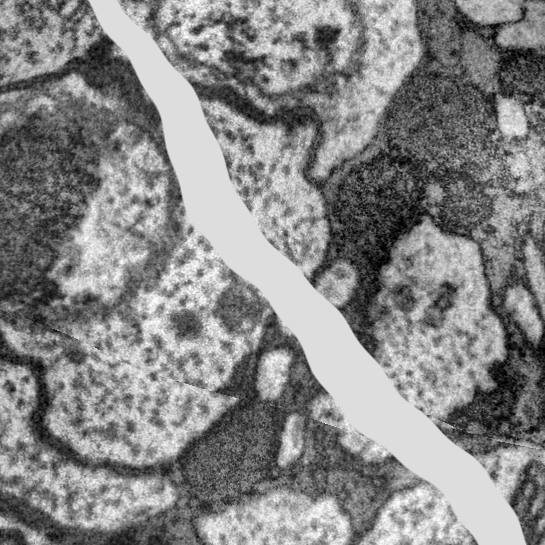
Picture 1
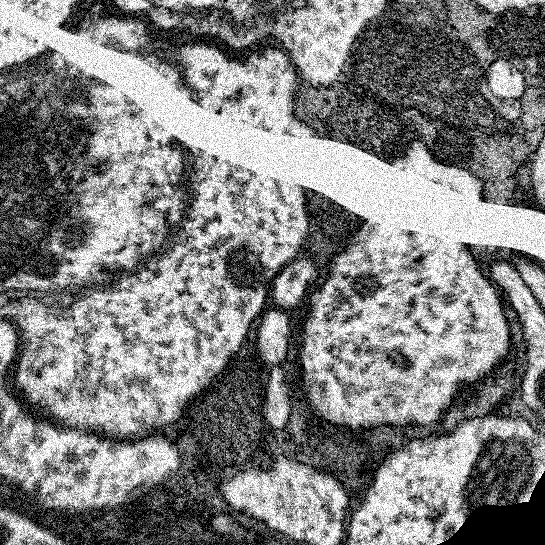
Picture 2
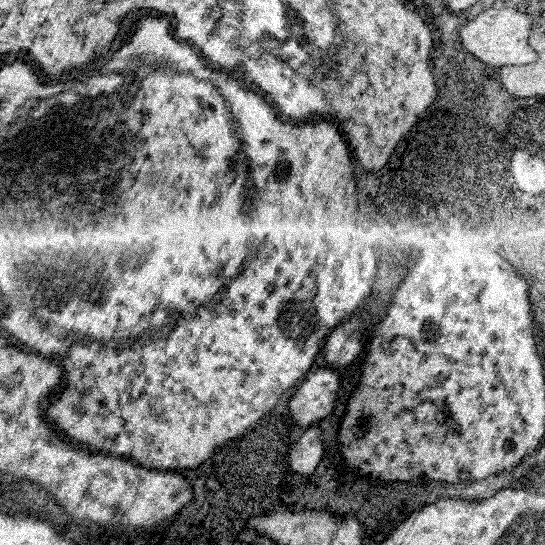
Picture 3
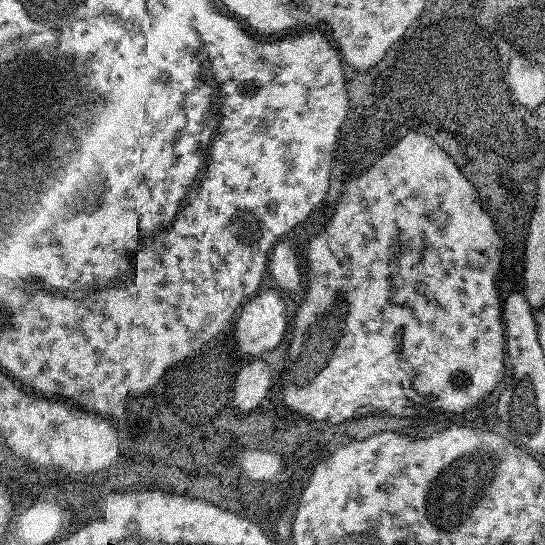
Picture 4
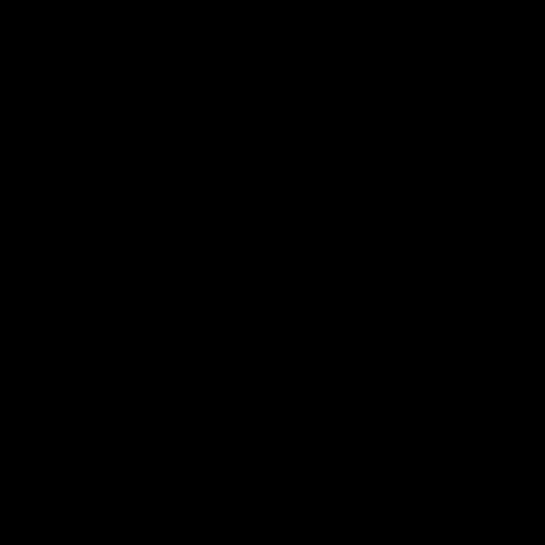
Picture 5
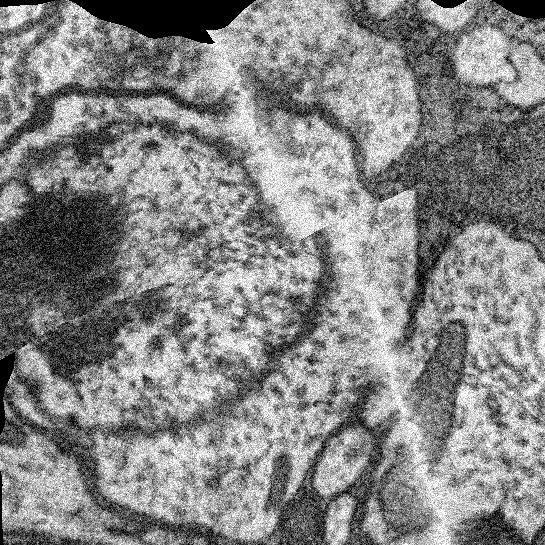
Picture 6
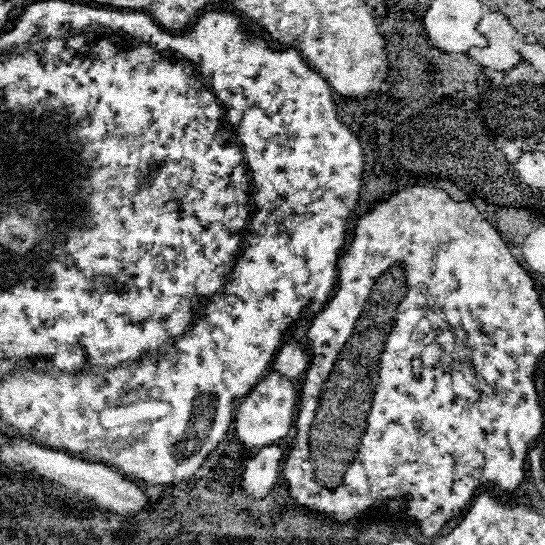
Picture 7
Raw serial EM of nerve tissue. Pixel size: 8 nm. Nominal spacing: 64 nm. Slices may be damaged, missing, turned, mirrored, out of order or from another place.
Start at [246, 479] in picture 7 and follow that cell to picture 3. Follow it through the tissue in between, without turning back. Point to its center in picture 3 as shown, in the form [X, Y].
[305, 456]

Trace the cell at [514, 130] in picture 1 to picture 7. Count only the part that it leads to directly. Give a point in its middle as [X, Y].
[536, 169]

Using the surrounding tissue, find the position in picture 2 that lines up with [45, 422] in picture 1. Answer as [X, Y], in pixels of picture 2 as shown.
[27, 373]

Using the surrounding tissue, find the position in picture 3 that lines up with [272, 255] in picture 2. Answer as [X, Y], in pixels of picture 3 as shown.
[333, 301]

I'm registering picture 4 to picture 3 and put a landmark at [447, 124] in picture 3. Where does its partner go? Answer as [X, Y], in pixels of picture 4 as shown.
[442, 26]

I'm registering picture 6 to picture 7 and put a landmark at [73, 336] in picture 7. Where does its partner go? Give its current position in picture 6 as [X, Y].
[148, 400]

